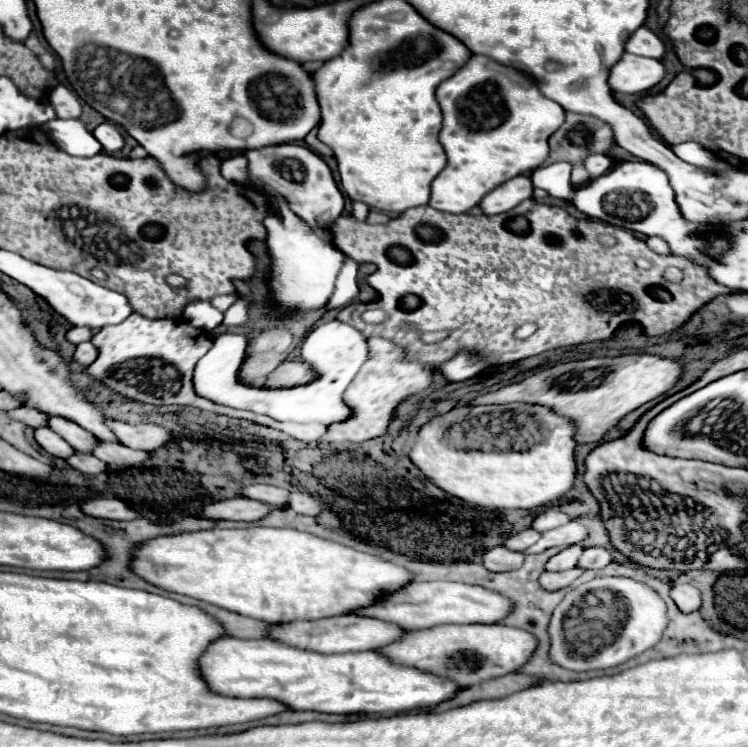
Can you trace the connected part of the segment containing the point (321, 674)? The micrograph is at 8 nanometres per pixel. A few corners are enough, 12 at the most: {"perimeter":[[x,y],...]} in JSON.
{"perimeter":[[219,637],[209,691],[399,713],[459,687],[383,655]]}

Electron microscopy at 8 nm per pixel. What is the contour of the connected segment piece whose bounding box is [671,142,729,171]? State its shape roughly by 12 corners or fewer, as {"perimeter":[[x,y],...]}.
{"perimeter":[[697,142],[671,147],[689,164],[722,171],[725,160]]}

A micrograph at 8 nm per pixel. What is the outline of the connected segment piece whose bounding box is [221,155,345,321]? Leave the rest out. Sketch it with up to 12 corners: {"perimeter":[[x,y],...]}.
{"perimeter":[[222,161],[228,181],[271,200],[263,225],[271,263],[267,317],[323,307],[345,255],[319,241],[279,195]]}

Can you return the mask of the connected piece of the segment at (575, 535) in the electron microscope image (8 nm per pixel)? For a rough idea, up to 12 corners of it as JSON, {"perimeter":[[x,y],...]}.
{"perimeter":[[573,521],[543,531],[523,555],[541,553],[549,547],[575,545],[587,537],[585,527]]}

